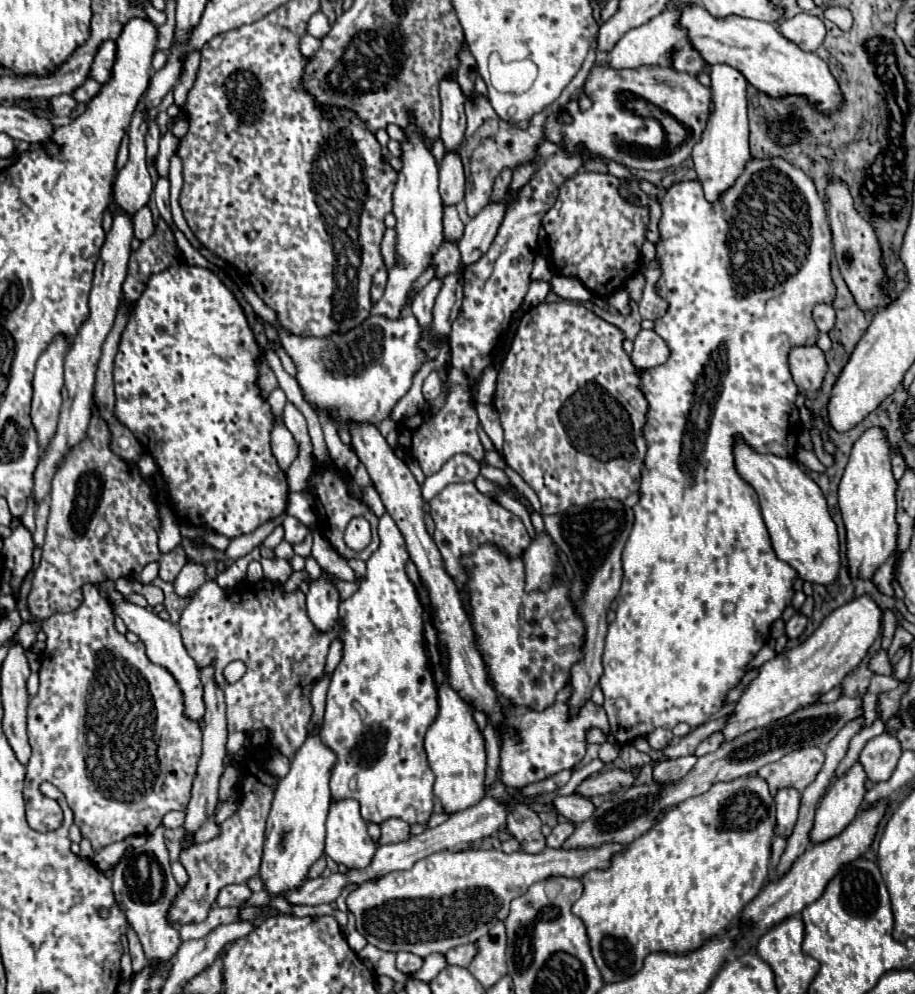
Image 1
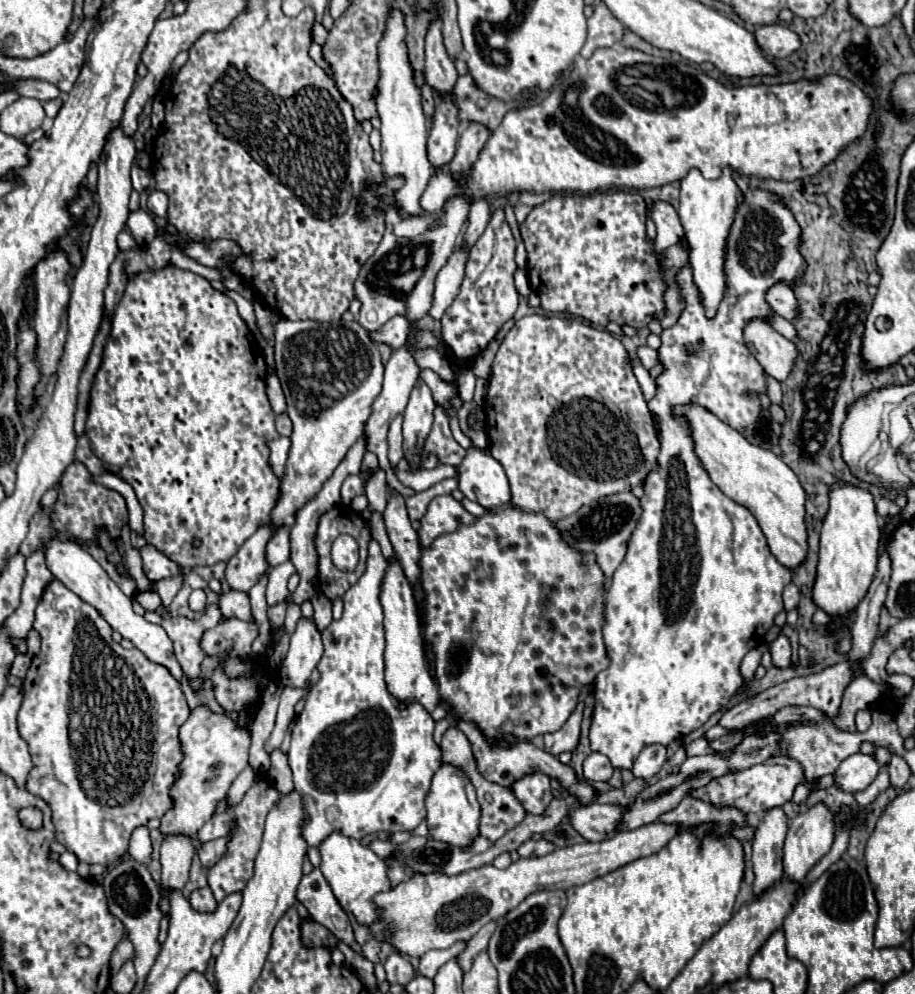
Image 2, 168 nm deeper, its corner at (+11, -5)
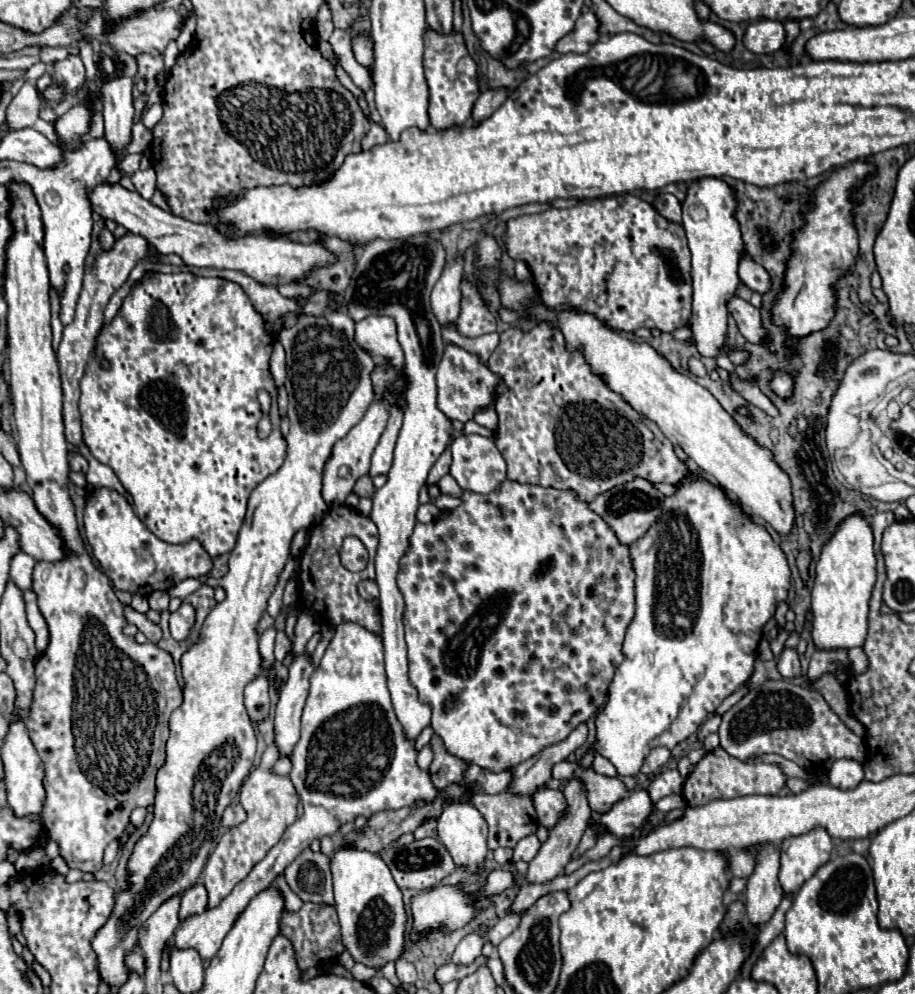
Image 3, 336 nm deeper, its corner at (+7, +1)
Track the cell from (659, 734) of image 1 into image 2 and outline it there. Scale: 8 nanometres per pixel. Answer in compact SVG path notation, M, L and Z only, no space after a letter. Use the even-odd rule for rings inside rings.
M652 744L652 746L646 746L640 756L636 758L634 762L634 768L632 768L632 774L638 776L638 778L652 778L654 774L660 772L662 764L666 762L666 748L660 746L660 744Z

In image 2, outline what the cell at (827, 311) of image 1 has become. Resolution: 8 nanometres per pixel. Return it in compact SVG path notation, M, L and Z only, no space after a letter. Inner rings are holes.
M778 282L772 288L768 288L766 302L776 314L784 316L786 320L796 318L796 298L792 298L792 290L788 290L788 284Z

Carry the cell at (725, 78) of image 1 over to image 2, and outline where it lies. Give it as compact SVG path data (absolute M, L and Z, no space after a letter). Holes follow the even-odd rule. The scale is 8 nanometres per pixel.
M690 170L680 180L680 220L684 226L684 242L688 246L688 264L692 268L692 280L700 294L706 318L714 318L726 288L726 238L734 222L734 212L738 206L738 186L732 180L732 172L724 170L720 178L706 180L700 170Z

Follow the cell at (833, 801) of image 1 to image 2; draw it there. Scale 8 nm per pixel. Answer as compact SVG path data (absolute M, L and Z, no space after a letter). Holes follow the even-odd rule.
M818 804L814 808L810 808L808 812L804 812L802 816L796 816L792 820L792 824L788 826L788 836L784 842L784 876L790 882L802 882L804 876L808 874L808 870L822 858L828 854L832 840L834 840L834 832L836 832L836 824L832 818L832 812L824 806Z

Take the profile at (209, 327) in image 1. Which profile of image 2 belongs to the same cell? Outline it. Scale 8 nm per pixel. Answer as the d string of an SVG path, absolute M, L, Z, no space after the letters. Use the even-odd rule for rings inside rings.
M174 266L140 272L134 280L130 280L122 300L114 310L112 330L108 336L108 352L104 348L102 366L96 372L90 390L86 436L90 440L94 456L102 462L102 466L134 488L134 494L144 510L144 538L148 544L152 544L164 556L168 556L184 568L228 562L228 558L232 558L232 554L236 554L236 550L256 532L256 522L260 522L260 518L268 518L268 510L272 510L272 498L276 498L276 490L280 486L278 476L272 472L268 464L270 448L264 444L266 440L278 438L274 426L274 412L266 396L266 362L262 348L254 340L246 322L240 318L236 302L212 288L212 284L206 278L190 270L178 270ZM192 538L200 538L202 546L194 548Z

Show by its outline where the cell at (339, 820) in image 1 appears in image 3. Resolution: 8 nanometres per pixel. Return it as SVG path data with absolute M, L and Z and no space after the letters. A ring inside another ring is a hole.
M352 846L336 848L330 858L330 870L334 878L336 910L346 950L356 962L364 962L374 968L380 968L388 960L396 960L404 950L406 910L402 892L380 854Z

